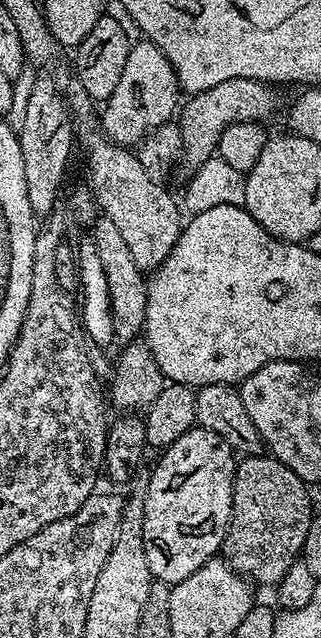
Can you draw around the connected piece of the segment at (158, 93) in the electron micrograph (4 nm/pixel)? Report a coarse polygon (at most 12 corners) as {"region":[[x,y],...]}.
{"region":[[135,42],[100,127],[127,149],[175,118],[178,78]]}

